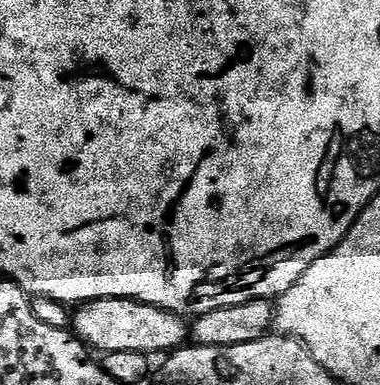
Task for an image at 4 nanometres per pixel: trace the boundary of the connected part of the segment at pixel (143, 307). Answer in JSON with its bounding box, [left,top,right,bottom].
[70,298,190,356]

